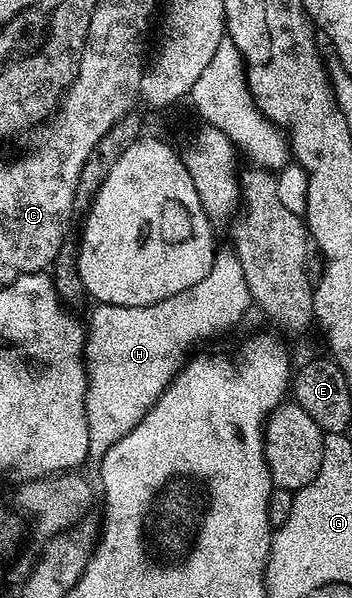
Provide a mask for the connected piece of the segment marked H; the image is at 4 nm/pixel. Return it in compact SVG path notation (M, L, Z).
M219 247L214 253L212 270L196 282L196 286L188 286L188 290L180 290L172 298L164 298L148 306L116 306L115 304L98 304L95 312L88 320L86 334L86 421L88 422L89 459L101 461L102 456L128 430L132 430L148 414L160 394L166 389L178 369L186 363L192 350L197 349L201 340L210 340L229 328L234 328L242 320L242 315L252 308L248 282L244 282L244 266L240 266L240 258L233 247Z

